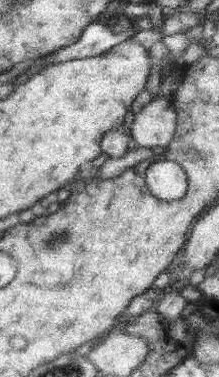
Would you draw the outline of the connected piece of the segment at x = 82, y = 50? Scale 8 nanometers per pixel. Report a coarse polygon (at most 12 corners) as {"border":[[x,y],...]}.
{"border":[[91,21],[71,45],[42,57],[45,64],[95,57],[133,37],[134,26],[113,33]]}

